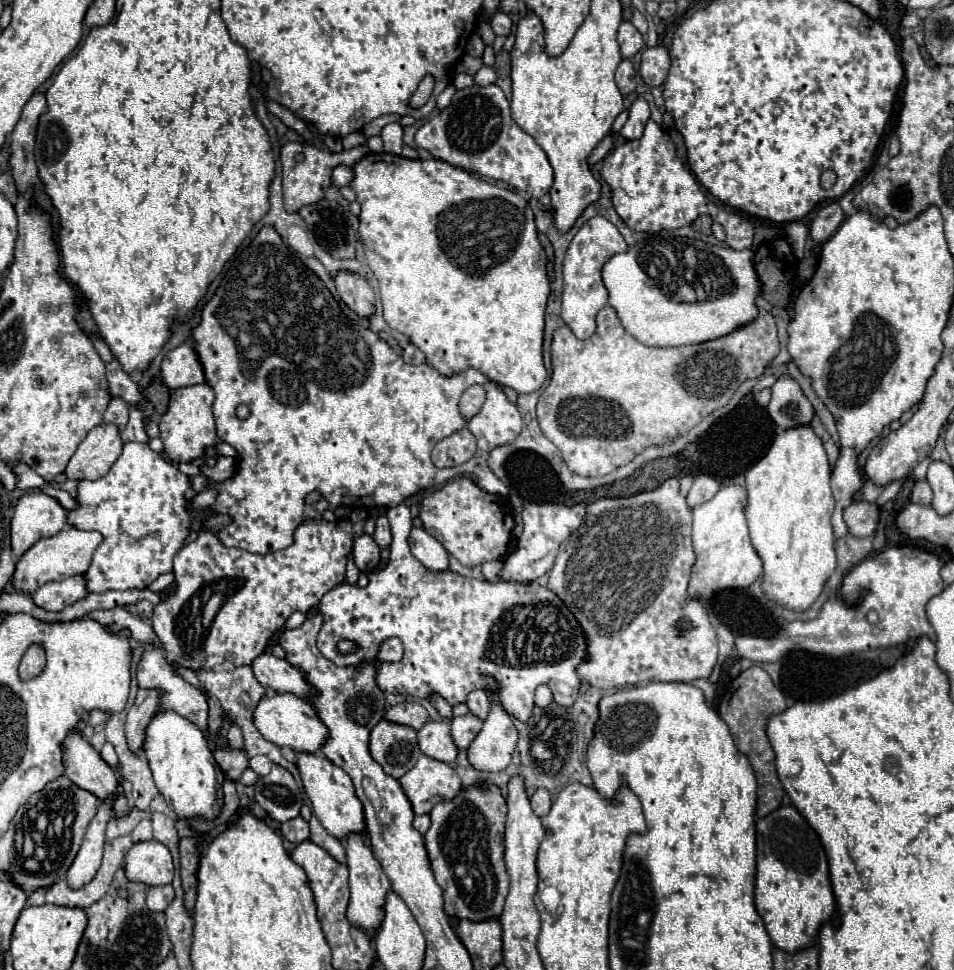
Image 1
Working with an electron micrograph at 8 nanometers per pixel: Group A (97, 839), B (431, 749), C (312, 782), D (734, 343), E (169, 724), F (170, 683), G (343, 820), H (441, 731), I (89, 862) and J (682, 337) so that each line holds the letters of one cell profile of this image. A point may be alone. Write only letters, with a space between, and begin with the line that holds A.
A I
B H
C G
D
E
F
J

